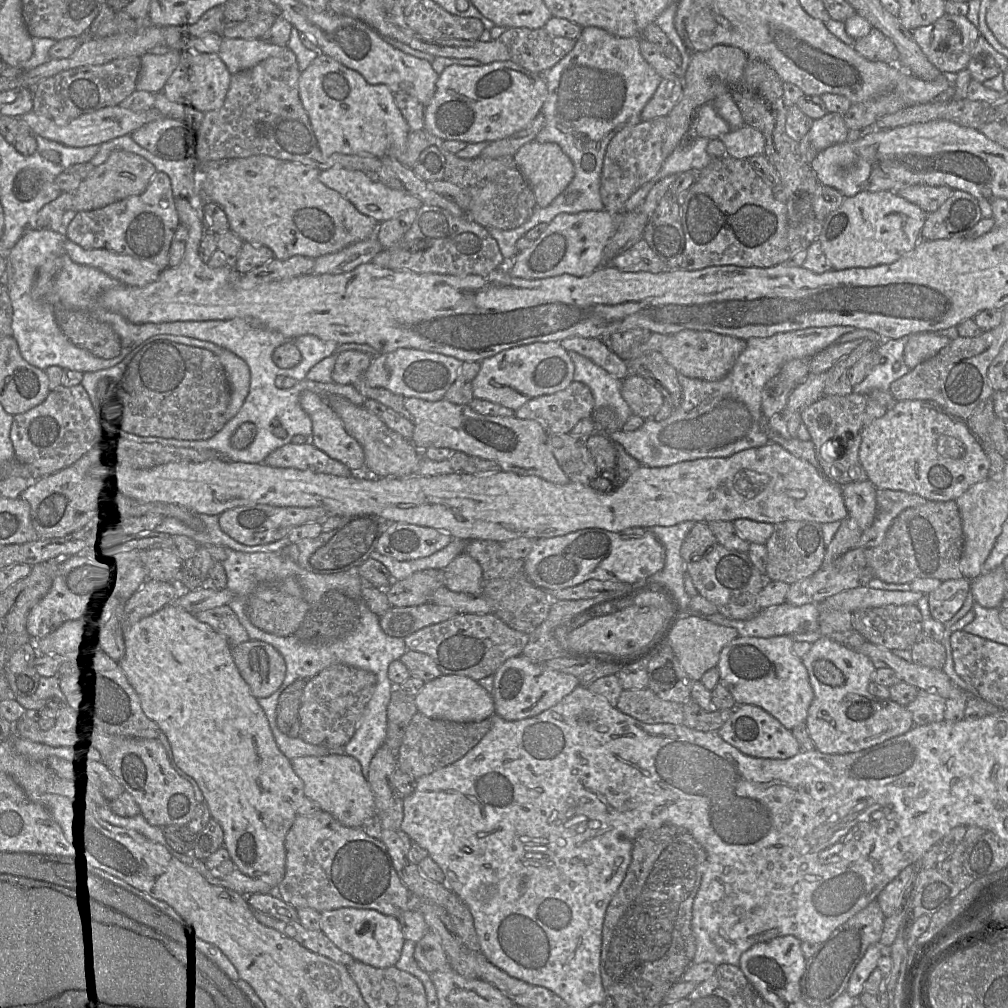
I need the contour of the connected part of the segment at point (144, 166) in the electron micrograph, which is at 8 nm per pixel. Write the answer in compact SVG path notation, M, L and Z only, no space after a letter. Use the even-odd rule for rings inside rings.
M124 150L113 151L103 164L95 167L82 180L73 193L73 210L76 212L96 210L130 196L141 195L156 172L156 168L142 156Z

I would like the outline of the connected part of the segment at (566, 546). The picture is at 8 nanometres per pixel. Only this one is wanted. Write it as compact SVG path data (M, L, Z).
M600 528L578 530L564 536L539 539L525 559L528 580L543 590L577 586L589 579L637 585L663 569L666 551L648 529L610 532Z

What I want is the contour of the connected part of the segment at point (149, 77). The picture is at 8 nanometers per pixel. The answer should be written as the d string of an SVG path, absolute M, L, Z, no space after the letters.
M169 50L166 54L146 53L141 57L141 67L136 82L136 90L150 93L162 92L163 87L177 68L181 51Z

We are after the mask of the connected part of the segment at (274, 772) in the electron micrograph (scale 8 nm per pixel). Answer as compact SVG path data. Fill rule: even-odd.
M174 603L164 606L159 611L141 619L128 630L125 630L123 632L123 639L125 654L118 664L125 673L129 683L137 692L145 715L156 722L168 738L177 766L193 777L198 783L212 818L223 828L225 836L224 847L228 850L230 859L234 862L237 869L245 875L265 882L272 888L276 888L285 875L285 838L298 816L297 810L305 798L304 783L293 770L292 761L277 746L265 712L259 705L257 698L252 695L250 687L240 675L234 662L232 647L227 639L217 633L211 626L201 622L195 615Z

